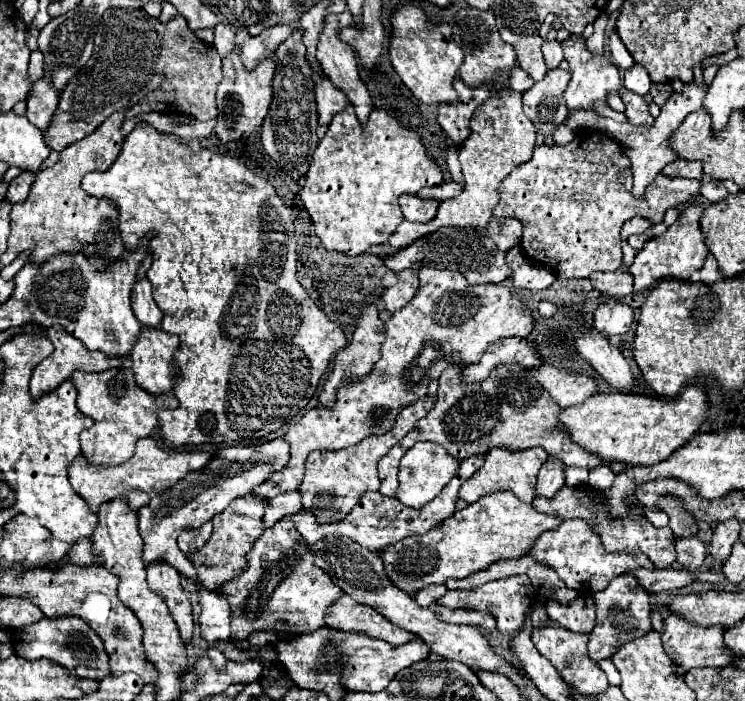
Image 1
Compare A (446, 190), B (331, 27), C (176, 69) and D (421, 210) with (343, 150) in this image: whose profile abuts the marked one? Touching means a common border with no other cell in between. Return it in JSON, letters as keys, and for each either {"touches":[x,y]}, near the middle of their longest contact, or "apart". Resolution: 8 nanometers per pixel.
{"A":{"touches":[427,186]},"B":{"touches":[356,115]},"C":"apart","D":{"touches":[399,204]}}

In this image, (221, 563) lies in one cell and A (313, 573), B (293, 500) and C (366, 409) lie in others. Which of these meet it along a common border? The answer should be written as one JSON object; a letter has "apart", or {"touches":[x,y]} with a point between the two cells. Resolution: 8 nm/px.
{"A":{"touches":[246,562]},"B":{"touches":[263,516]},"C":{"touches":[258,495]}}

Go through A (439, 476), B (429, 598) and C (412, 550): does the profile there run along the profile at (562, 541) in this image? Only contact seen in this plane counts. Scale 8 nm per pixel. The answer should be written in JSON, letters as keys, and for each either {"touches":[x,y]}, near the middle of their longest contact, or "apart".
{"A":"apart","B":"apart","C":{"touches":[540,535]}}

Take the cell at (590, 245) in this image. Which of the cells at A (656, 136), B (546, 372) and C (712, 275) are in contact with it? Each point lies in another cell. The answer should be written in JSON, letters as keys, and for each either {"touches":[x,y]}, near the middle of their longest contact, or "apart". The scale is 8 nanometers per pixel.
{"A":{"touches":[629,161]},"B":"apart","C":"apart"}

